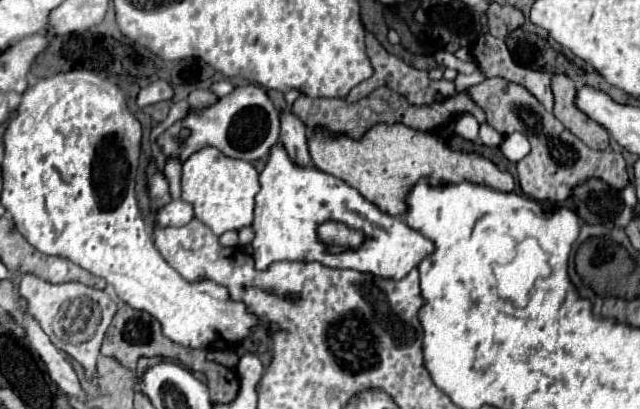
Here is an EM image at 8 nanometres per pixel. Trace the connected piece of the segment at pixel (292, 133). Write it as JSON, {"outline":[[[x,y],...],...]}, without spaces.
{"outline":[[[291,111],[281,113],[279,119],[281,119],[281,141],[287,149],[287,153],[291,153],[291,159],[299,161],[299,165],[309,165],[311,157],[307,153],[307,129],[305,129],[305,125]]]}

